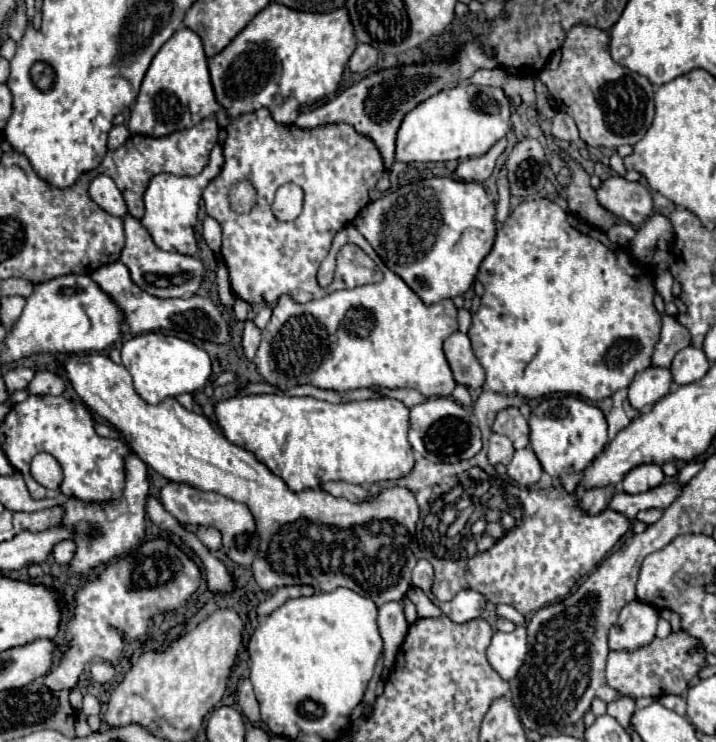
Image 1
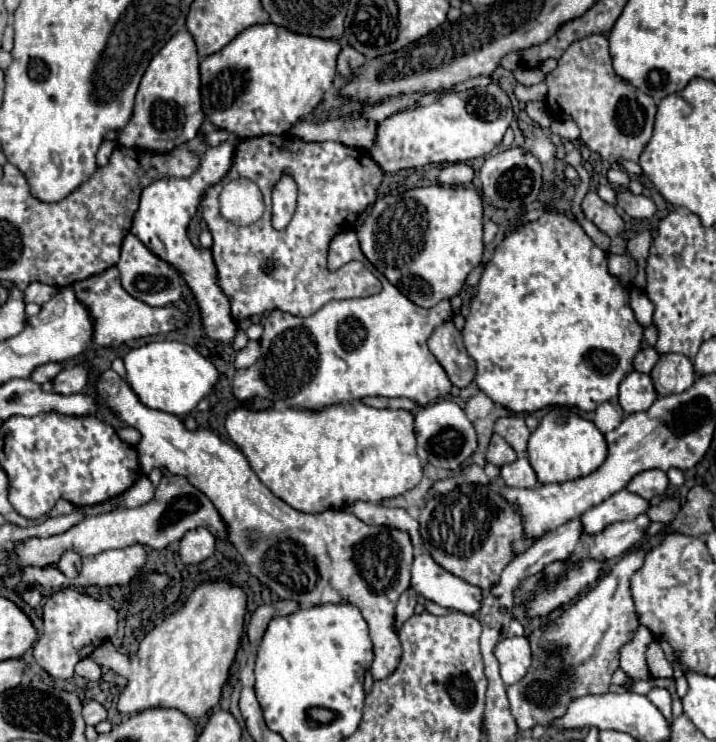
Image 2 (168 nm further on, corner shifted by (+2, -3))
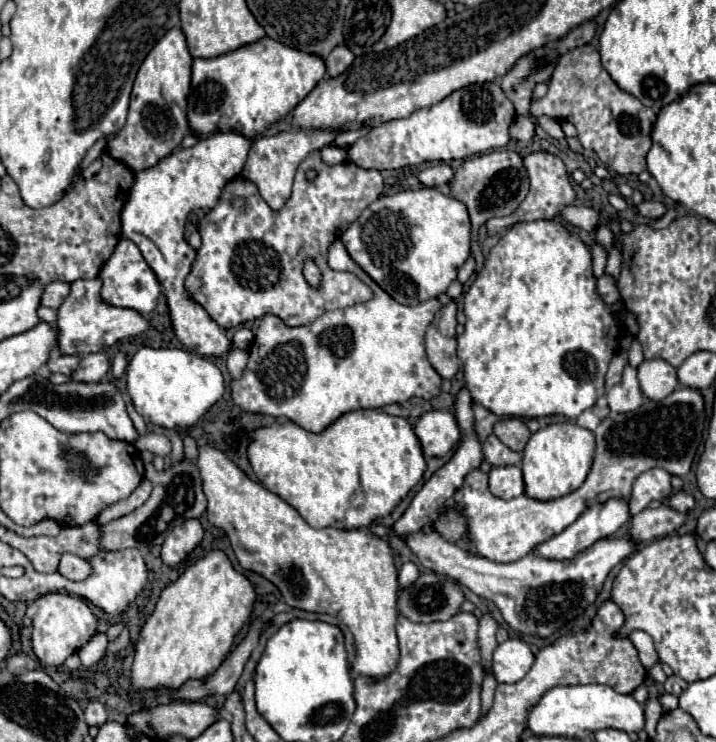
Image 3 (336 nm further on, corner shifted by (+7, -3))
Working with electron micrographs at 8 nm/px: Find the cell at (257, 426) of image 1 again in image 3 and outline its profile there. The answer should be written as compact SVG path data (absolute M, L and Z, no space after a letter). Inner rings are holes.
M383 410L347 412L321 434L307 432L293 422L259 428L253 432L247 456L259 482L293 506L309 522L309 526L315 528L369 528L371 522L379 522L389 516L427 470L419 438L415 438L411 424L405 418L389 416Z

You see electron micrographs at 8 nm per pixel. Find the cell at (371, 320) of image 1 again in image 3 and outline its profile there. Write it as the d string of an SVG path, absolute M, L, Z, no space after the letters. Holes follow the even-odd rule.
M335 240L329 248L329 266L333 270L351 272L361 282L373 290L373 298L363 304L355 304L343 310L325 312L319 320L301 326L289 328L277 316L263 316L255 340L249 348L249 364L243 378L231 382L235 404L251 414L265 414L273 418L287 418L301 426L307 432L323 432L339 416L351 410L361 408L383 408L387 404L403 404L409 398L435 398L441 392L441 376L433 370L427 360L423 338L425 330L433 320L433 314L441 308L439 300L427 300L419 306L403 306L395 302L387 292L383 292L347 254L341 240Z

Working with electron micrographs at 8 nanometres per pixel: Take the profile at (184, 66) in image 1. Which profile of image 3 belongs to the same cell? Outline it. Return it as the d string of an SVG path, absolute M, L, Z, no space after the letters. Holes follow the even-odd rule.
M179 28L169 30L155 48L143 60L137 78L133 82L131 104L127 124L115 134L107 144L107 154L123 162L133 172L155 166L165 158L173 148L177 148L187 134L187 116L185 116L185 98L191 84L191 54L187 50L185 36ZM173 124L173 130L169 128Z

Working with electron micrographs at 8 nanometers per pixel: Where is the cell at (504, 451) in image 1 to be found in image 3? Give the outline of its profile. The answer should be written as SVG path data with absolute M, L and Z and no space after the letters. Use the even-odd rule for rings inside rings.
M491 434L483 442L483 454L485 454L485 460L491 466L507 466L507 464L521 466L521 454L519 452L513 452L505 444L501 444L501 440L495 434Z

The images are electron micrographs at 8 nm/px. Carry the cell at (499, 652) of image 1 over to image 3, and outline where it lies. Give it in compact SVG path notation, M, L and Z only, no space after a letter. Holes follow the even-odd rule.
M519 637L509 638L493 652L493 672L497 682L519 682L533 666L535 656L527 642Z

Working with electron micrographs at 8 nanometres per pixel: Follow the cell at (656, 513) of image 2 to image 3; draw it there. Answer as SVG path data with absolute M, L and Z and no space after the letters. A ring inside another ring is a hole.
M675 492L671 498L669 498L669 506L677 512L687 512L695 506L695 498L687 492Z

